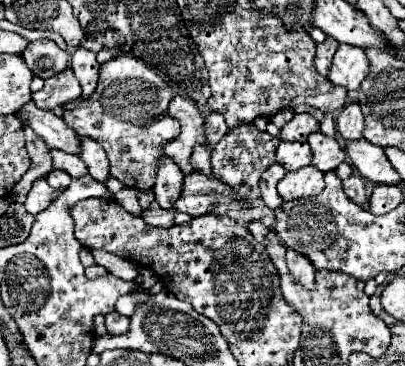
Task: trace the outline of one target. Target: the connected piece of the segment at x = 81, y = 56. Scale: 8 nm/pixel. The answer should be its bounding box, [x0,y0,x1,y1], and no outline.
[71,48,99,100]

